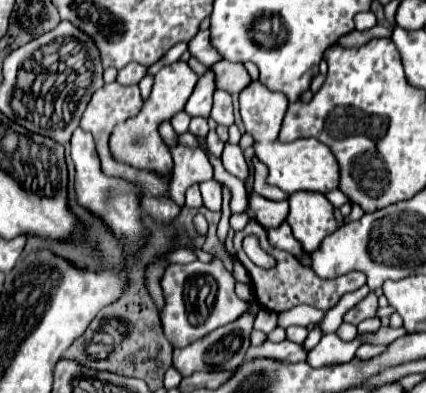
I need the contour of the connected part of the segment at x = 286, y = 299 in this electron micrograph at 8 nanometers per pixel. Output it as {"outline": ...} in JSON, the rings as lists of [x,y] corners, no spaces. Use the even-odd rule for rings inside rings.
{"outline":[[[251,220],[243,230],[235,232],[233,244],[235,244],[237,258],[241,260],[241,264],[247,268],[247,272],[249,272],[249,276],[251,276],[253,292],[255,292],[255,296],[257,296],[259,306],[261,306],[261,308],[267,308],[267,310],[271,310],[271,312],[285,312],[285,310],[291,310],[291,308],[295,308],[295,306],[299,306],[299,304],[309,304],[309,306],[313,306],[313,308],[319,308],[319,310],[325,310],[325,312],[327,312],[331,306],[337,304],[337,300],[339,300],[345,292],[353,292],[353,290],[361,288],[361,286],[365,284],[365,274],[363,274],[363,272],[349,272],[349,274],[337,278],[337,282],[329,282],[329,280],[319,278],[319,276],[313,272],[311,266],[303,266],[293,254],[271,248],[269,242],[267,242],[265,228],[263,228],[259,222],[255,222],[255,220]],[[249,234],[257,236],[261,248],[277,260],[277,264],[275,264],[273,268],[261,268],[261,266],[253,264],[253,262],[249,260],[249,256],[243,252],[241,242],[243,242],[243,238],[249,236]]]}

